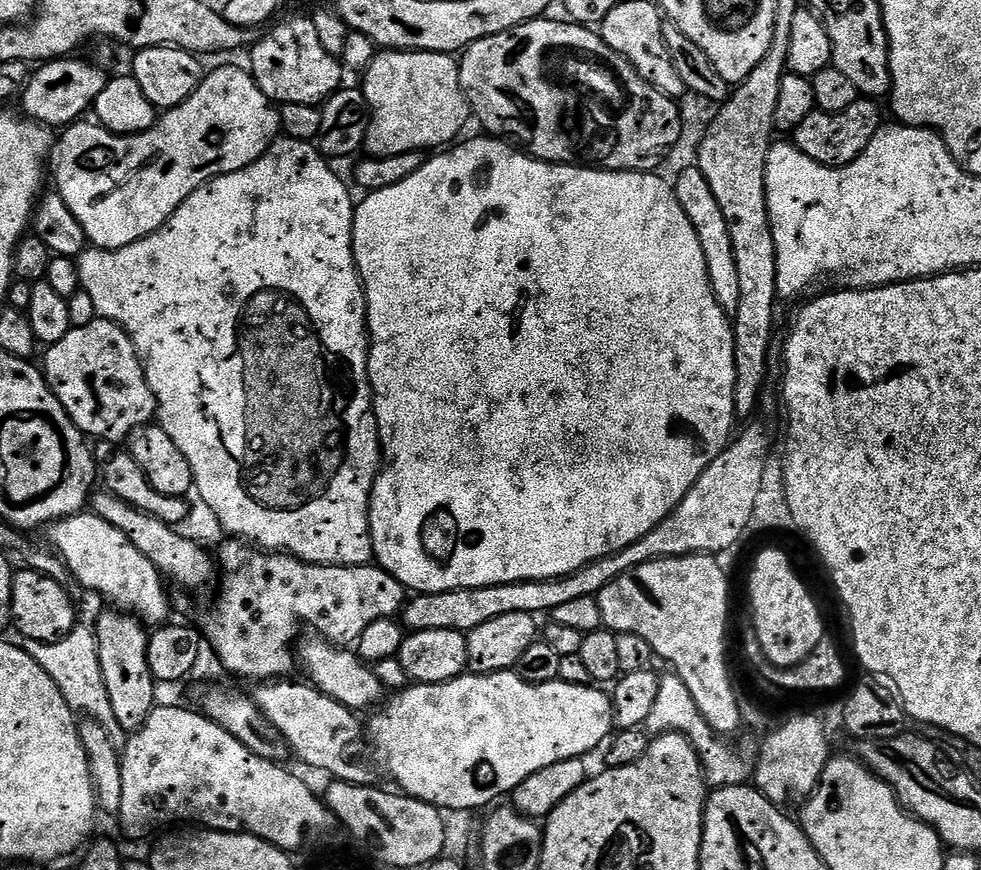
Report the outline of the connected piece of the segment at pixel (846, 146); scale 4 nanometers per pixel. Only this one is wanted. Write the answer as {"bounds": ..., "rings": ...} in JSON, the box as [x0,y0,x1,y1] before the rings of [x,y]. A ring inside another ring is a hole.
{"bounds":[794,98,882,168],"rings":[[[858,98],[854,106],[844,112],[815,111],[798,126],[794,133],[794,143],[806,158],[814,158],[814,162],[825,164],[828,168],[841,168],[854,162],[870,146],[876,131],[882,127],[880,108],[875,99]]]}

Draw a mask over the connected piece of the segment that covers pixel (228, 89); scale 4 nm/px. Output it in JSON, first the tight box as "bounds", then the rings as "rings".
{"bounds":[50,64,282,250],"rings":[[[232,64],[226,65],[225,68],[214,69],[209,76],[207,73],[207,75],[201,79],[197,88],[192,91],[190,98],[183,100],[176,108],[167,109],[167,111],[157,119],[154,127],[137,136],[116,136],[112,132],[107,132],[105,128],[100,127],[99,123],[84,123],[85,122],[77,122],[69,124],[59,133],[50,157],[50,172],[51,175],[52,172],[56,175],[56,188],[60,191],[60,195],[58,195],[59,199],[64,202],[65,206],[70,210],[70,214],[74,214],[74,218],[82,226],[87,243],[105,250],[130,246],[134,242],[146,238],[154,230],[161,228],[161,226],[172,217],[174,210],[178,210],[178,206],[182,206],[182,202],[186,202],[186,198],[190,198],[190,194],[194,194],[194,190],[198,190],[216,176],[234,174],[238,170],[250,166],[255,160],[262,158],[262,154],[266,154],[268,147],[276,143],[282,132],[280,127],[280,113],[277,105],[269,100],[266,93],[258,87],[256,79],[247,67],[235,68]]]}

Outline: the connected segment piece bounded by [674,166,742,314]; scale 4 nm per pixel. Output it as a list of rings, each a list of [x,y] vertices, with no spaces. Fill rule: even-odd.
[[[698,166],[682,169],[674,179],[674,187],[682,210],[686,210],[686,218],[690,218],[690,226],[694,226],[694,234],[698,234],[698,246],[702,246],[702,258],[706,258],[714,298],[724,312],[735,314],[742,293],[738,290],[738,265],[734,262],[734,245],[730,242],[730,230],[722,206],[718,206],[718,198],[714,198],[714,190],[710,190],[710,182],[706,182],[706,174],[702,174]]]

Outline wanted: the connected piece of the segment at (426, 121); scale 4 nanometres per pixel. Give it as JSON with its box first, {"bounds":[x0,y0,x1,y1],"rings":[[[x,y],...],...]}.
{"bounds":[362,50,470,156],"rings":[[[384,50],[372,59],[362,80],[362,91],[370,109],[364,148],[371,155],[393,156],[424,152],[428,148],[443,149],[457,139],[455,136],[470,121],[468,98],[460,84],[460,65],[455,55]]]}

